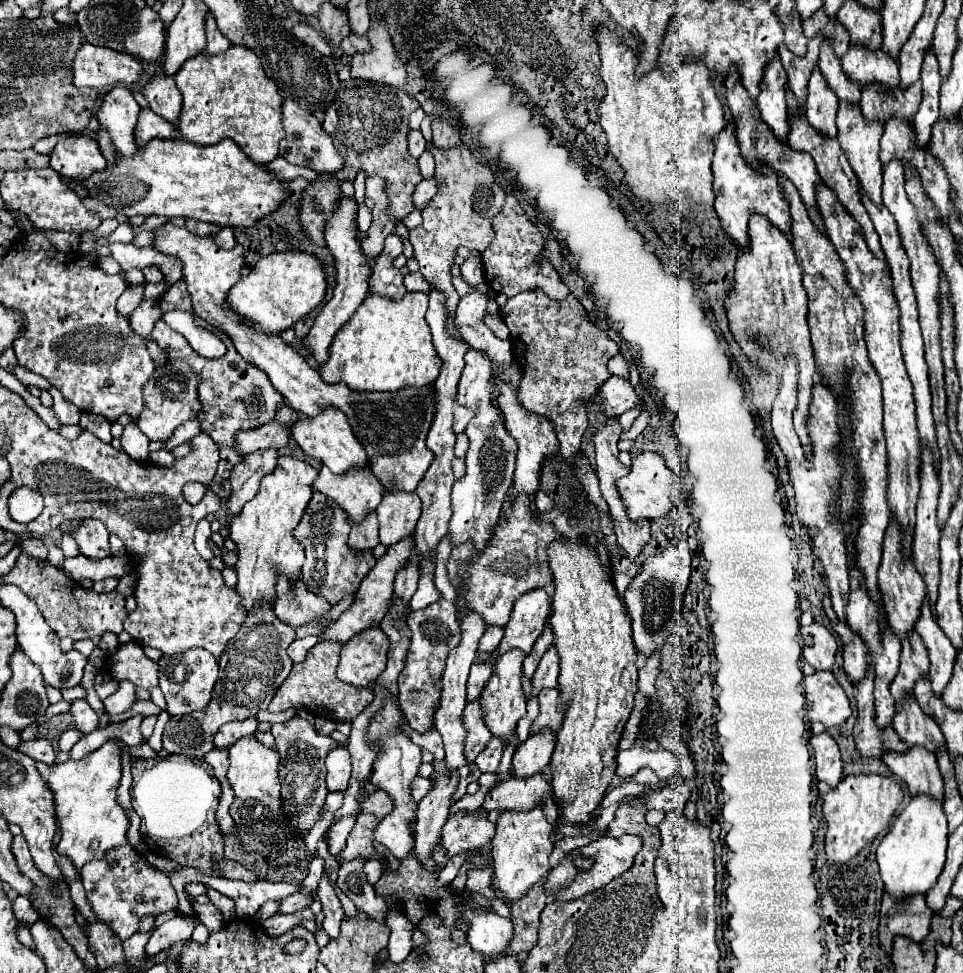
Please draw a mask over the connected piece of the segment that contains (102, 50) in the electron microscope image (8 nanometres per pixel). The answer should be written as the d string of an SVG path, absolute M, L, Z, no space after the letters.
M83 43L73 61L73 79L75 87L113 87L113 85L131 85L143 73L139 61L127 53L113 51L109 47L95 47Z

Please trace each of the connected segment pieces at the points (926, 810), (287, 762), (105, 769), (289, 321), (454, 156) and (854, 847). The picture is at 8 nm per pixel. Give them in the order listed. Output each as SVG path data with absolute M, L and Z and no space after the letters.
M927 795L913 797L877 849L881 881L897 907L905 907L915 895L927 895L927 891L937 883L937 877L945 865L945 849L947 819L943 813L943 803Z
M297 715L291 717L289 721L273 723L271 733L277 741L277 753L281 757L279 781L281 781L283 813L297 827L297 831L309 833L309 829L325 815L325 797L329 795L329 789L325 785L323 761L325 755L333 747L337 747L337 743L331 737L315 733L315 727Z
M107 741L103 747L83 757L81 761L65 761L55 765L35 761L35 765L55 793L55 815L57 827L61 831L61 841L55 845L55 851L71 859L77 873L85 863L103 859L107 851L129 845L129 821L125 811L115 801L115 789L121 779L121 747L115 741Z
M299 251L271 253L261 257L251 273L231 287L223 305L237 313L243 325L267 335L281 335L323 301L325 287L323 267L313 255Z
M457 145L457 147L447 149L447 151L435 149L435 147L427 147L427 149L435 157L433 179L437 181L437 193L421 213L423 225L409 233L411 245L489 245L489 241L493 241L493 225L491 225L493 217L499 215L503 201L505 201L505 191L497 185L491 169L481 165L471 155L471 151L463 145Z
M851 775L845 777L831 793L823 795L823 817L829 825L825 835L825 853L829 863L849 863L881 831L885 831L903 801L903 789L893 777Z

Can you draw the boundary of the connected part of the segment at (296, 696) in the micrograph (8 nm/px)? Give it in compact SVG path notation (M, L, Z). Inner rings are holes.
M321 641L317 643L301 663L293 663L293 669L289 677L283 681L283 685L277 689L275 697L269 703L269 711L285 711L289 707L301 705L313 711L319 717L331 719L331 721L353 721L371 701L373 701L373 689L369 687L353 687L337 679L335 665L339 663L339 649L341 645Z

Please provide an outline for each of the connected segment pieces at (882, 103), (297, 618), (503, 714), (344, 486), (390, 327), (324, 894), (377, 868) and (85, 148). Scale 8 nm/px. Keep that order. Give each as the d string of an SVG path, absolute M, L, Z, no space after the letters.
M919 81L911 85L911 89L905 89L905 91L895 89L895 93L883 93L883 89L875 89L875 85L871 85L871 89L861 89L861 91L863 91L863 97L859 107L867 123L887 121L891 117L911 123L921 103Z
M285 575L277 577L277 599L275 599L275 615L287 621L293 627L299 627L311 621L317 615L329 611L327 601L323 597L309 593L301 579L287 579Z
M511 649L505 655L501 655L493 669L493 675L489 677L489 681L481 693L481 705L485 709L487 727L491 729L491 733L495 737L501 737L505 743L515 739L515 725L525 715L527 699L523 695L523 685L521 685L523 659L525 659L525 653L521 649Z
M321 465L313 489L335 499L349 513L351 521L363 521L365 513L375 509L383 497L383 487L369 467L351 467L335 475L327 465Z
M407 293L401 301L369 295L335 333L329 359L319 367L321 379L327 383L343 379L351 391L399 391L403 387L431 385L439 377L441 363L425 321L427 299L425 293Z
M323 875L323 879L319 881L319 889L317 889L317 897L323 905L323 923L321 923L321 929L329 935L329 939L337 939L339 937L339 925L343 921L343 909L341 909L341 903L333 891L333 887L329 885L327 877Z
M367 859L363 867L369 883L377 883L379 881L379 873L381 873L381 863L377 859Z
M69 135L61 139L49 157L49 167L67 179L83 179L107 167L99 143L89 135Z

